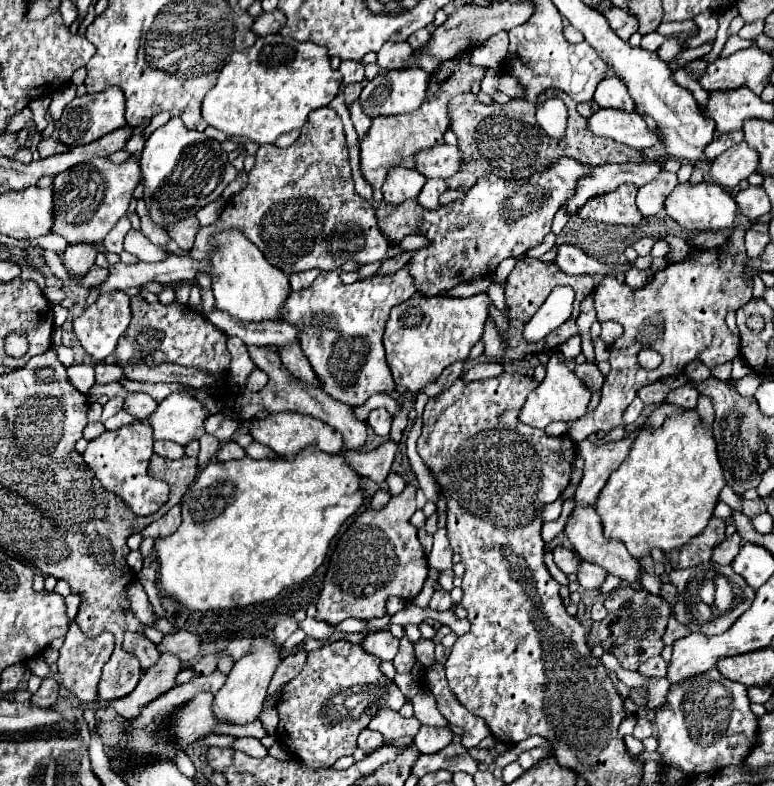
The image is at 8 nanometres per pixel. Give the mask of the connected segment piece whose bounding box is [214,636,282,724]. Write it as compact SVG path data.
M256 636L252 640L250 652L234 664L234 668L228 674L226 684L216 694L214 714L220 720L226 720L230 724L246 724L246 722L256 720L260 710L262 710L262 702L266 698L268 684L270 684L270 680L272 680L280 662L282 662L282 650L276 646L274 638L272 636Z

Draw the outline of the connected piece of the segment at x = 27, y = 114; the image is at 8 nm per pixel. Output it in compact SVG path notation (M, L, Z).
M27 106L25 107L21 112L13 116L8 121L8 126L6 127L5 133L14 133L20 131L22 128L24 128L27 124L30 124L32 126L31 134L36 134L36 127L35 123L32 119L32 111Z

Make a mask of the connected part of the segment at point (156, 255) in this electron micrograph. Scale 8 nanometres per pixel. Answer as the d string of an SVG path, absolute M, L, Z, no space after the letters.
M130 230L124 236L124 250L136 254L142 262L158 262L162 258L168 258L168 254L156 244L152 244L140 230Z

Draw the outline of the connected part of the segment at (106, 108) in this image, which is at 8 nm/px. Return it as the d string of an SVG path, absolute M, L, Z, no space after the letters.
M110 86L110 90L96 92L96 94L84 94L76 96L66 108L60 118L60 140L68 146L80 146L80 144L90 144L104 134L110 134L122 126L126 126L124 118L124 94L118 86Z

